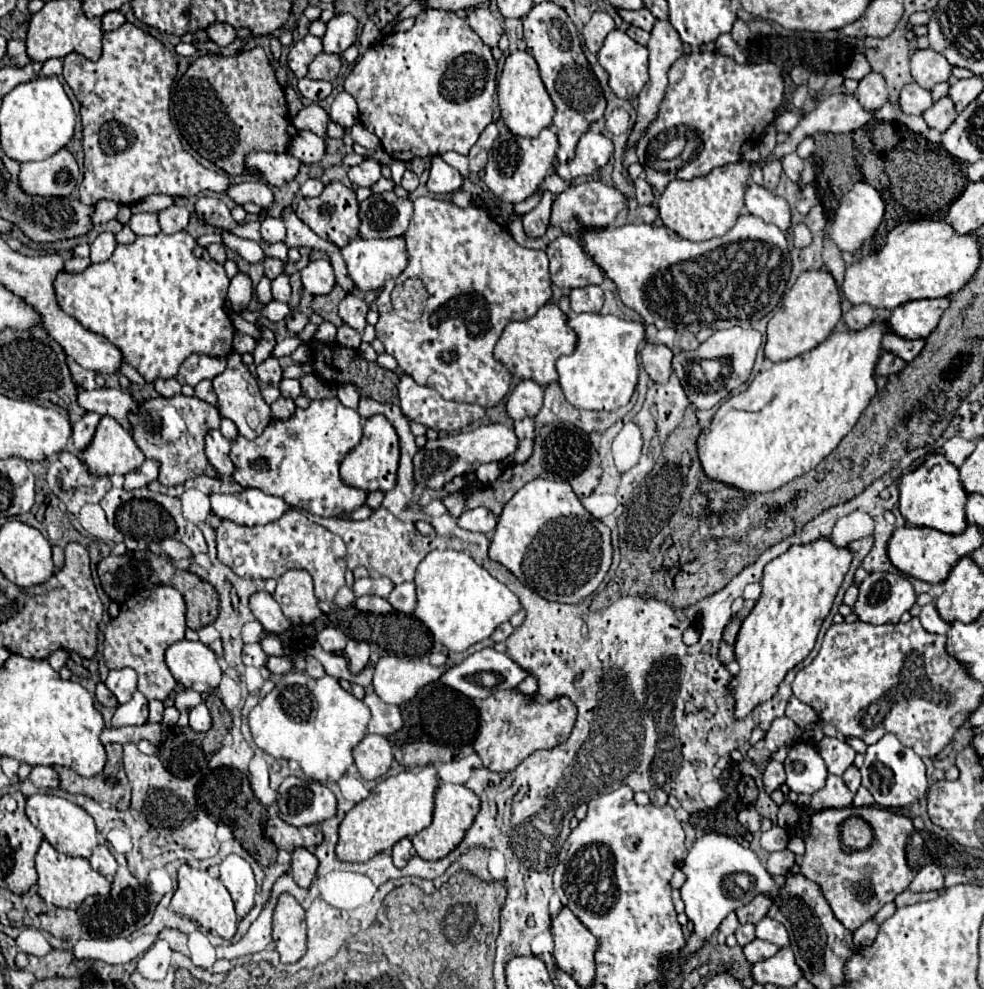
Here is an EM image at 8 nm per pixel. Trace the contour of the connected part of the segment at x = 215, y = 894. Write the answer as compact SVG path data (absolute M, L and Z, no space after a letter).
M183 864L179 868L179 888L173 894L173 900L171 900L169 908L175 914L187 916L187 918L199 922L209 932L217 932L225 940L231 940L237 932L237 922L239 920L237 920L237 914L235 914L233 900L227 892L227 888L223 886L223 882L219 878L209 876L207 870L195 870L189 864Z

